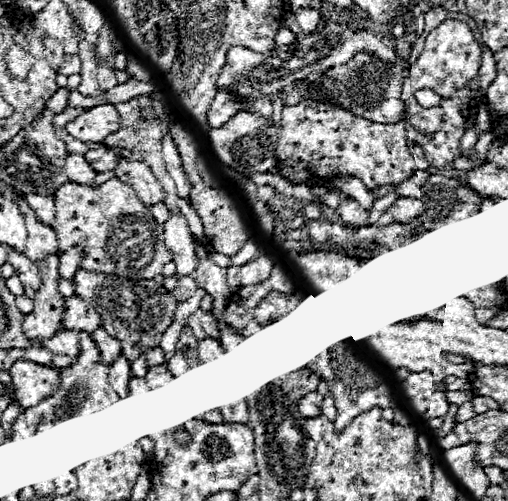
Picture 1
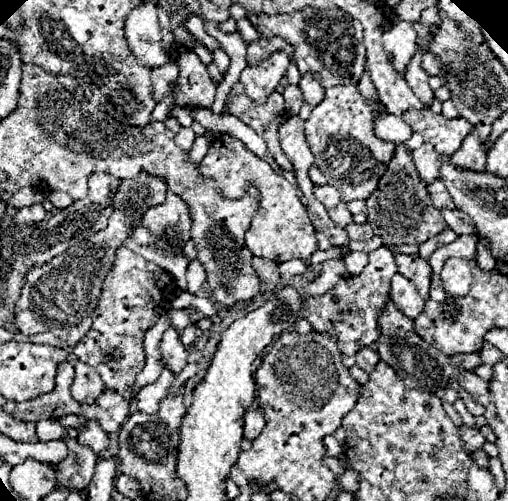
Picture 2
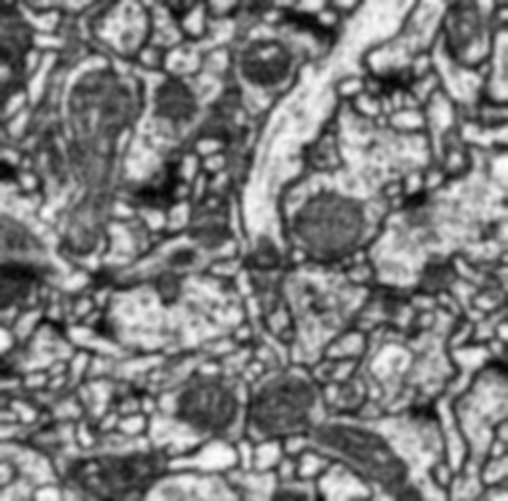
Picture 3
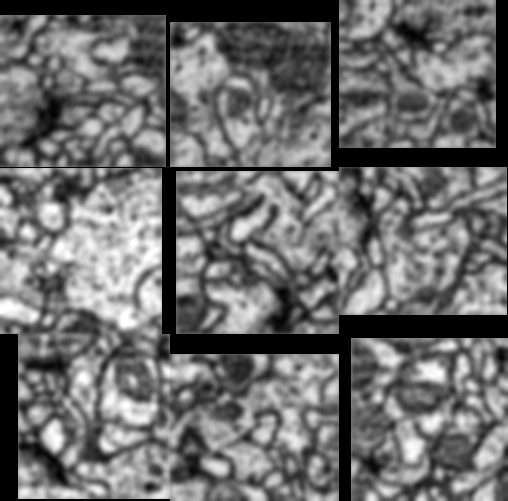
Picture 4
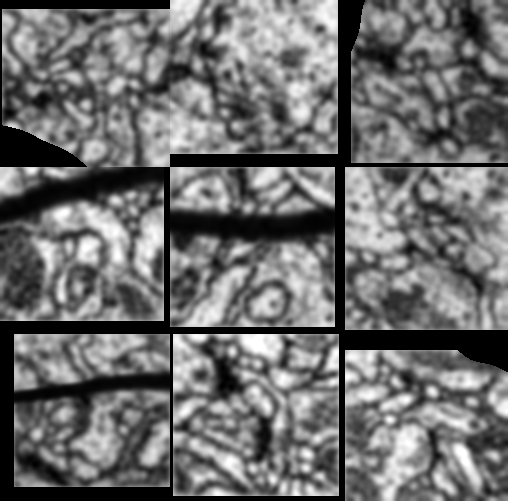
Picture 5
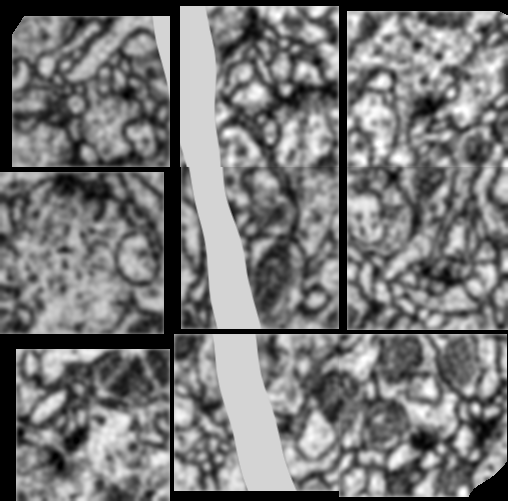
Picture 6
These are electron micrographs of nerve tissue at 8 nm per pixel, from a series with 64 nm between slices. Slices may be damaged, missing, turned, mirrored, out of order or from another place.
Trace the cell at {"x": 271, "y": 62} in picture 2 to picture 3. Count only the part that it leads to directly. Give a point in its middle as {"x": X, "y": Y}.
{"x": 97, "y": 393}

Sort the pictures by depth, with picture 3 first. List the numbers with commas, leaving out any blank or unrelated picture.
3, 2, 1, 5, 6, 4

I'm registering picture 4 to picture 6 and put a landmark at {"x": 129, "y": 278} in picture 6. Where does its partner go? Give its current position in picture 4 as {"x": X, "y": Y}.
{"x": 137, "y": 295}

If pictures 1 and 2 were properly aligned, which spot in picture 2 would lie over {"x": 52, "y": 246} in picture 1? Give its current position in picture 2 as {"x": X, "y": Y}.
{"x": 393, "y": 104}

